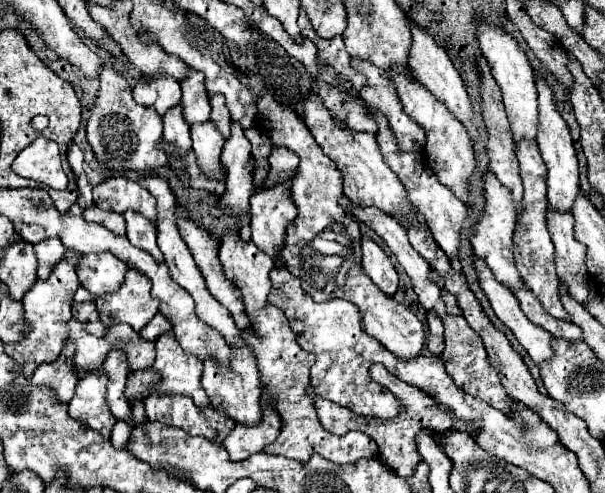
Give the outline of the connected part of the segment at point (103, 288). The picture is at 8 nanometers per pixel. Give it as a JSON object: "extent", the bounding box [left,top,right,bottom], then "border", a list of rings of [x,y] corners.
{"extent":[75,253,127,295],"border":[[[87,253],[79,257],[75,267],[79,283],[93,295],[113,293],[121,287],[127,265],[111,253]]]}

